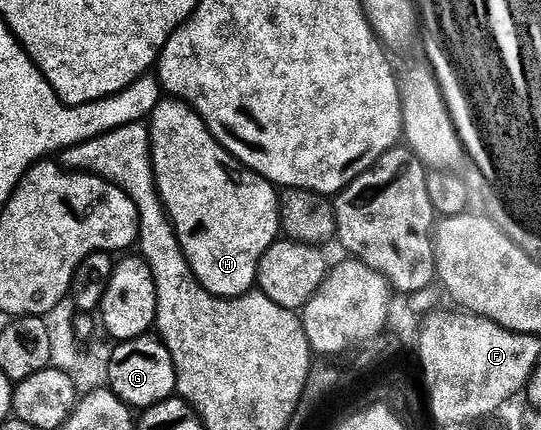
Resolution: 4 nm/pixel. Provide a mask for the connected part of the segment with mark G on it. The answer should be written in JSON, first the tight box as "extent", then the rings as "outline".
{"extent":[108,334,177,410],"outline":[[[146,334],[134,340],[123,340],[113,348],[109,358],[108,387],[124,404],[134,410],[144,410],[164,400],[174,399],[177,391],[175,362],[164,340]]]}

